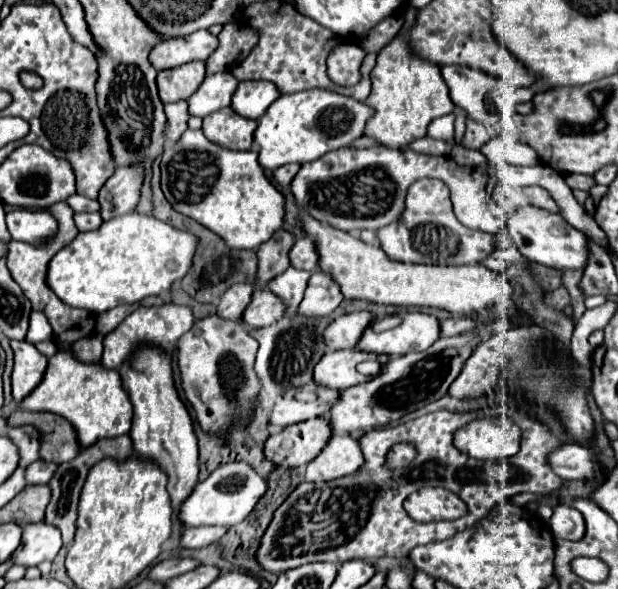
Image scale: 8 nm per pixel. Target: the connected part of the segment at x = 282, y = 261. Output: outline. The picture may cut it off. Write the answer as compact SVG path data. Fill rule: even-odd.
M276 230L274 236L258 248L258 284L266 286L266 282L278 274L282 274L290 266L288 252L294 246L296 236L286 230Z

